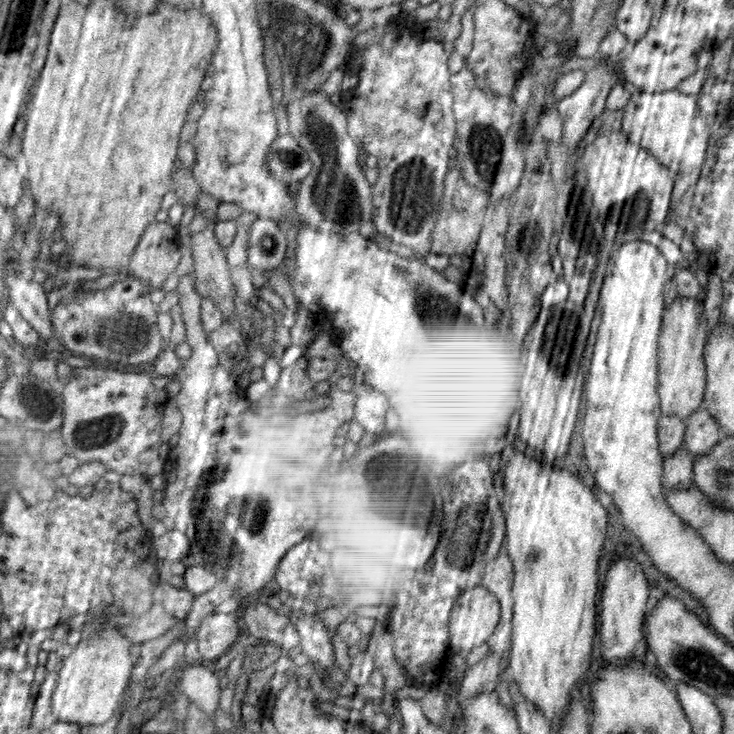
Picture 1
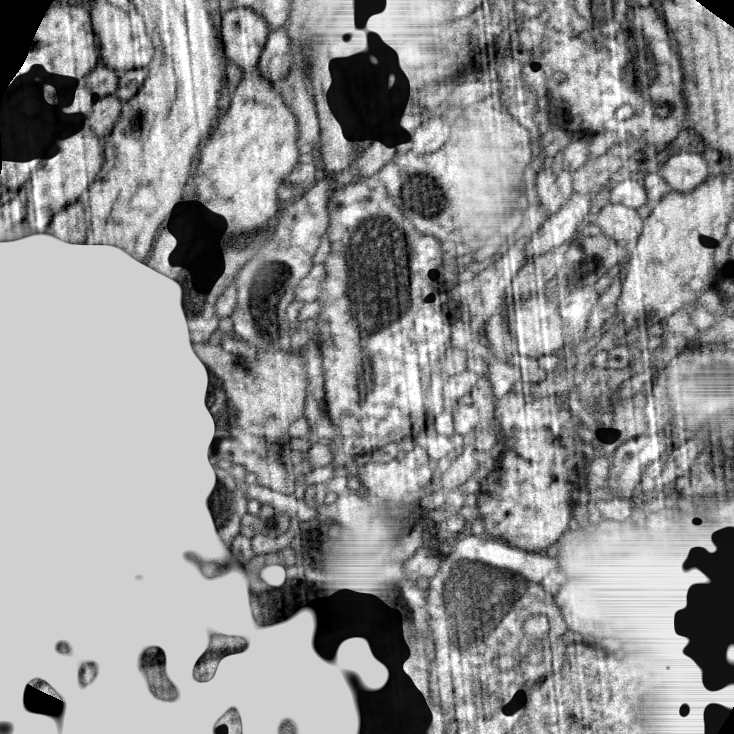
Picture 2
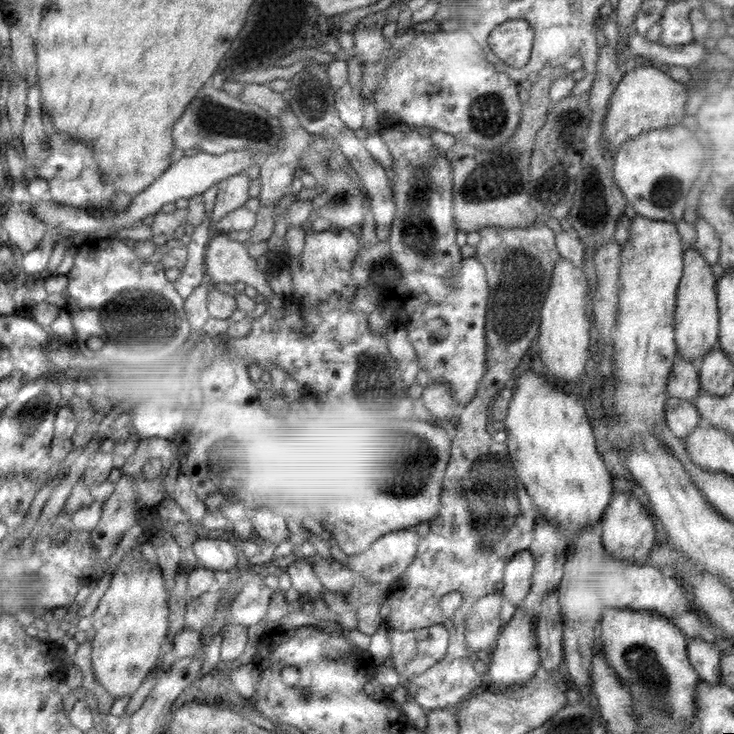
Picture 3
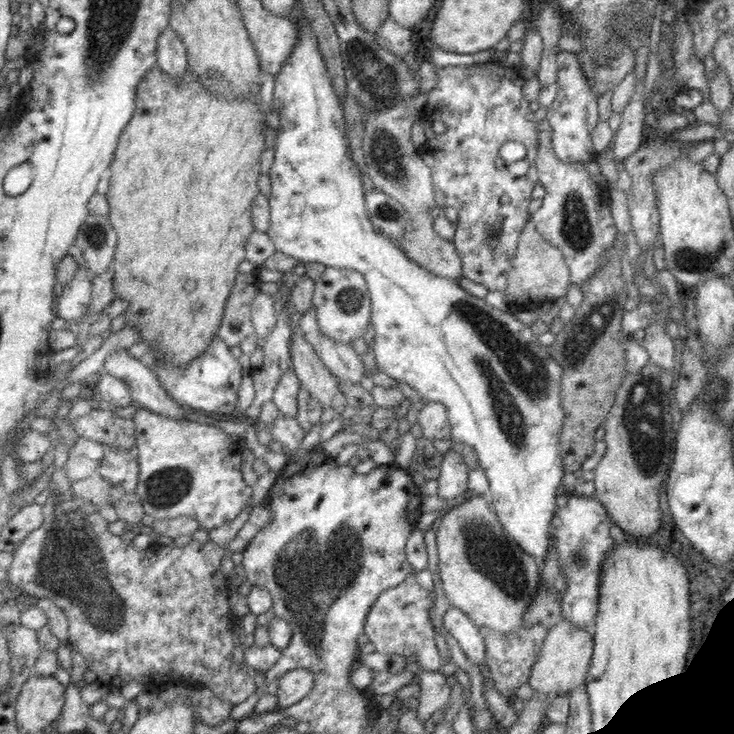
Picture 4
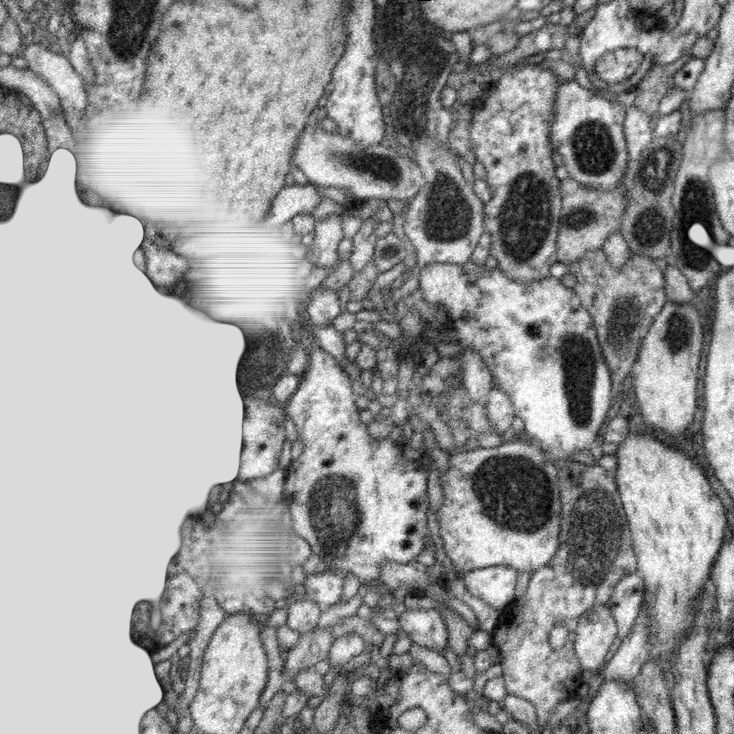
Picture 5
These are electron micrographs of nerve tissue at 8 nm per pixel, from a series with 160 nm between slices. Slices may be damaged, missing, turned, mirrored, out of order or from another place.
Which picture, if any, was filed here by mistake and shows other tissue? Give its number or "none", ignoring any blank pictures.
none

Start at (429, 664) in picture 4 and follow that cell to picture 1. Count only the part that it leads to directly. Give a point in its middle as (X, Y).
(306, 570)

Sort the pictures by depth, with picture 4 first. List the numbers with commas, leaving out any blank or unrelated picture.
4, 1, 5, 3, 2

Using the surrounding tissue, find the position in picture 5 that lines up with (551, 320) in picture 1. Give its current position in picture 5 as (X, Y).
(670, 328)

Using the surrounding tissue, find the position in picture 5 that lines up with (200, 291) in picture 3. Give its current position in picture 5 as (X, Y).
(302, 321)

